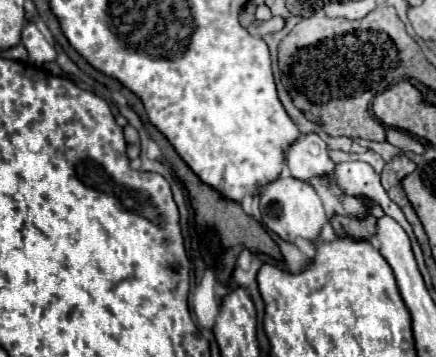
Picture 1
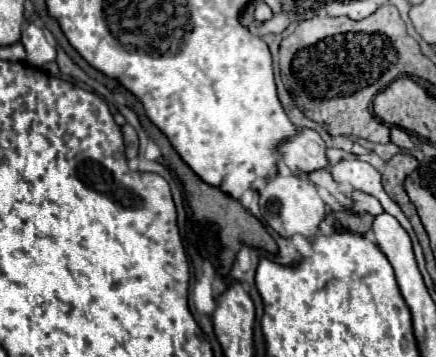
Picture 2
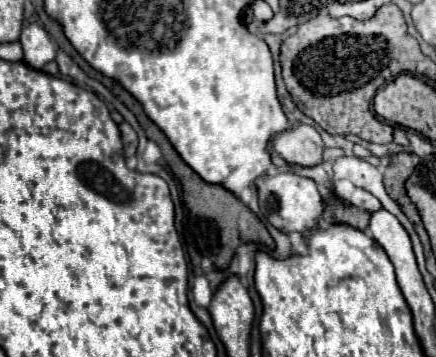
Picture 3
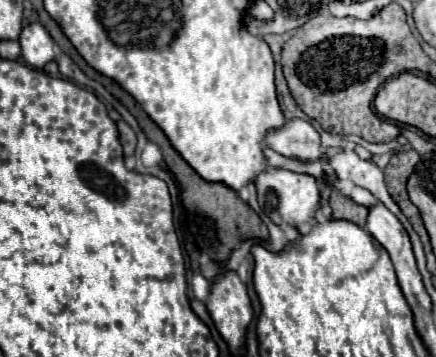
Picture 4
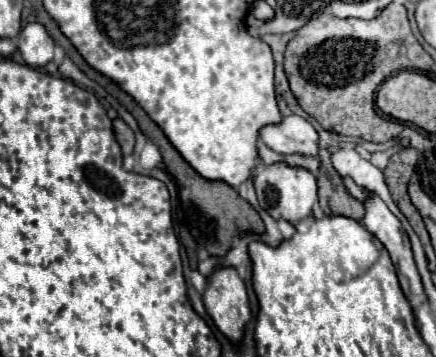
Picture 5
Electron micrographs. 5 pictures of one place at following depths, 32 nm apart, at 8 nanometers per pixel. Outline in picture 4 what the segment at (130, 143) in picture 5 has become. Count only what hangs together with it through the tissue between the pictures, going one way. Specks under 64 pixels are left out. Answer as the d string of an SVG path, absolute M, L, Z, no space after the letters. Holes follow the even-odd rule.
M120 120L116 126L118 126L118 132L120 132L120 142L124 146L124 156L132 156L134 148L136 148L136 134L134 134L134 130L124 120Z

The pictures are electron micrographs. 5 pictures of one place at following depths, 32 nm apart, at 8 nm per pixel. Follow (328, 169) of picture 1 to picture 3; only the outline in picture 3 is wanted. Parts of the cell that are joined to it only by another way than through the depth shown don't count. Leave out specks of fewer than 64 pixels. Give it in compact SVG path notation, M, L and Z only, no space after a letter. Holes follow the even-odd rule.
M296 124L292 130L274 138L272 148L290 164L312 168L324 162L324 142L320 134L306 124Z

